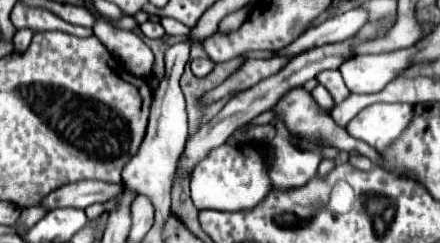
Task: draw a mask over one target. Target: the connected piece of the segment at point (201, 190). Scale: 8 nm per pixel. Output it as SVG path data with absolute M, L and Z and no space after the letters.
M249 143L245 147L221 145L195 167L191 177L191 199L197 209L217 209L217 211L241 211L255 207L271 189L271 179L267 177L267 155L261 143Z

